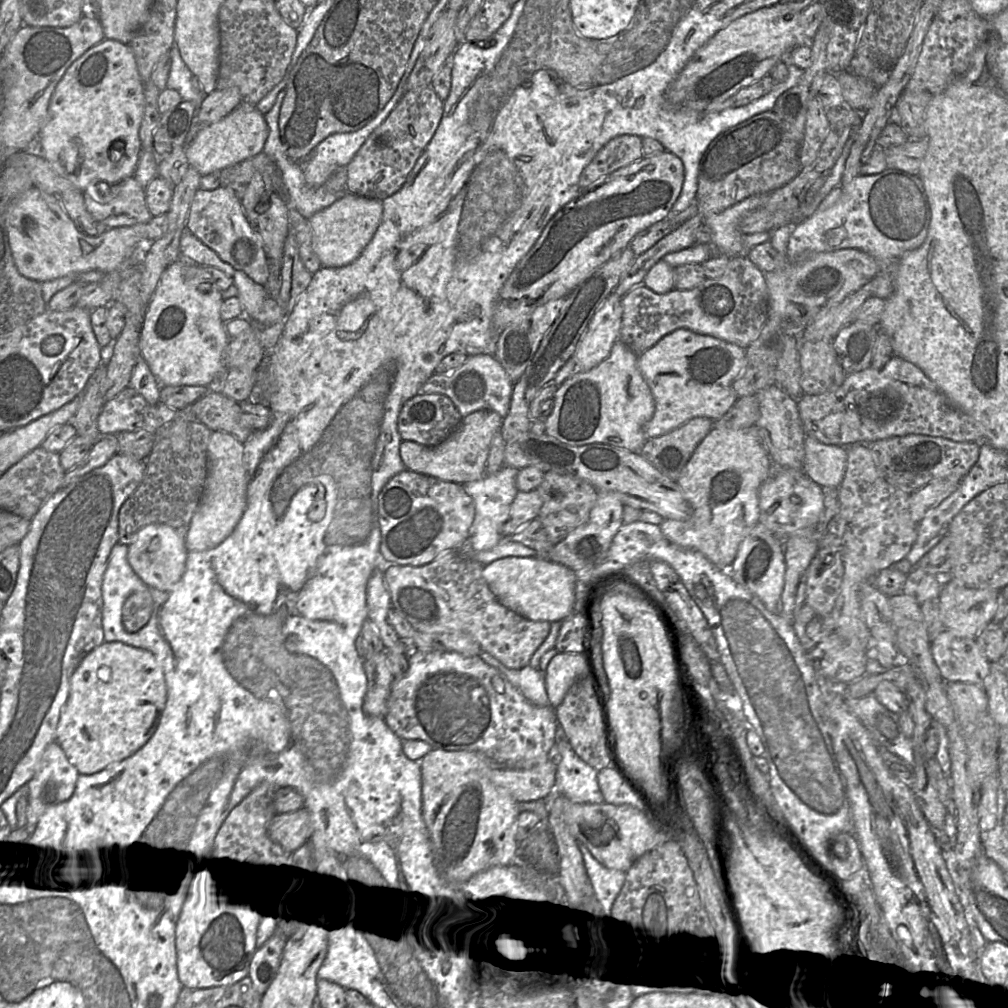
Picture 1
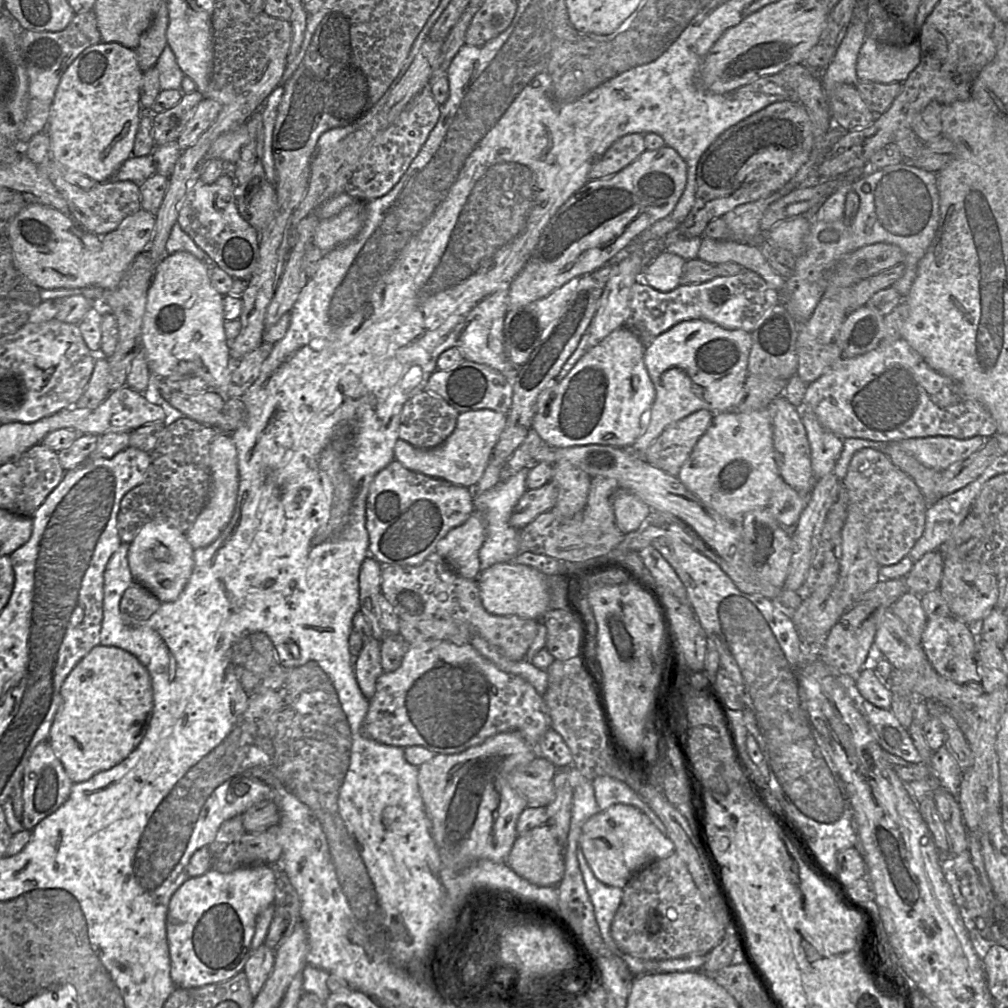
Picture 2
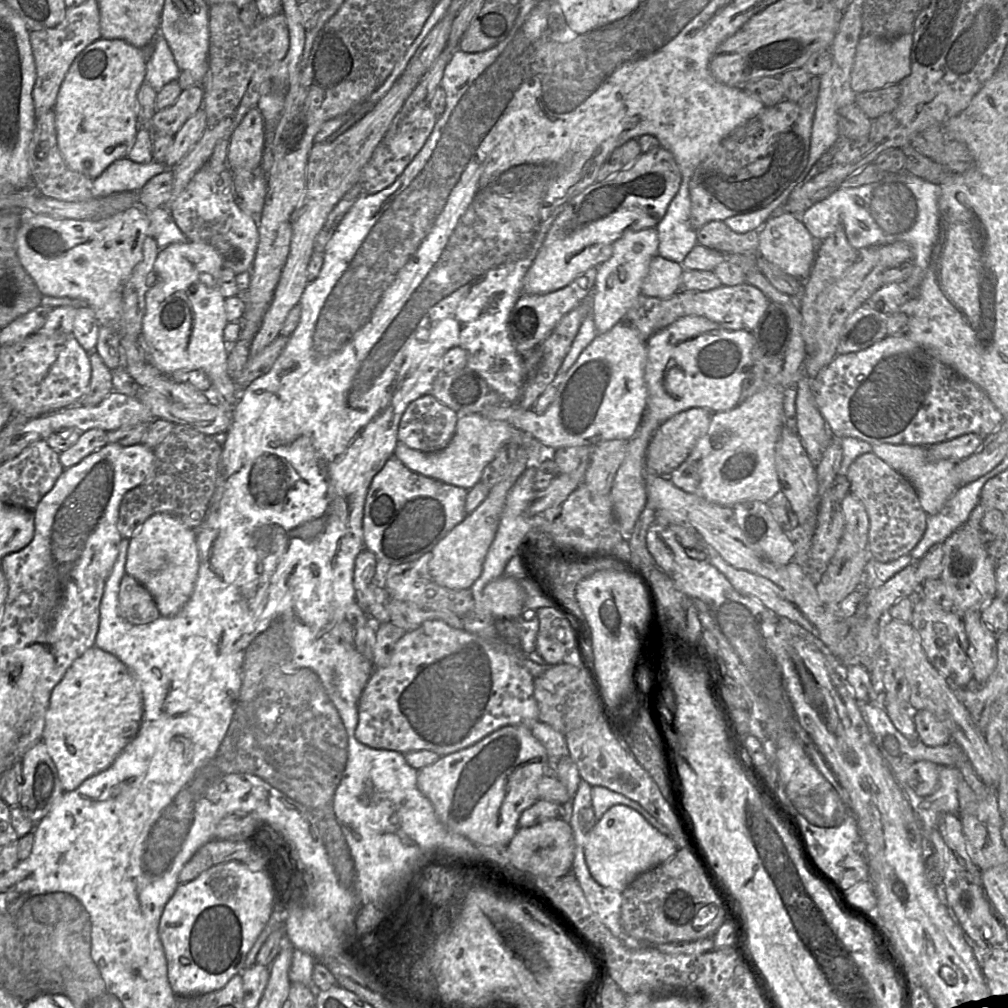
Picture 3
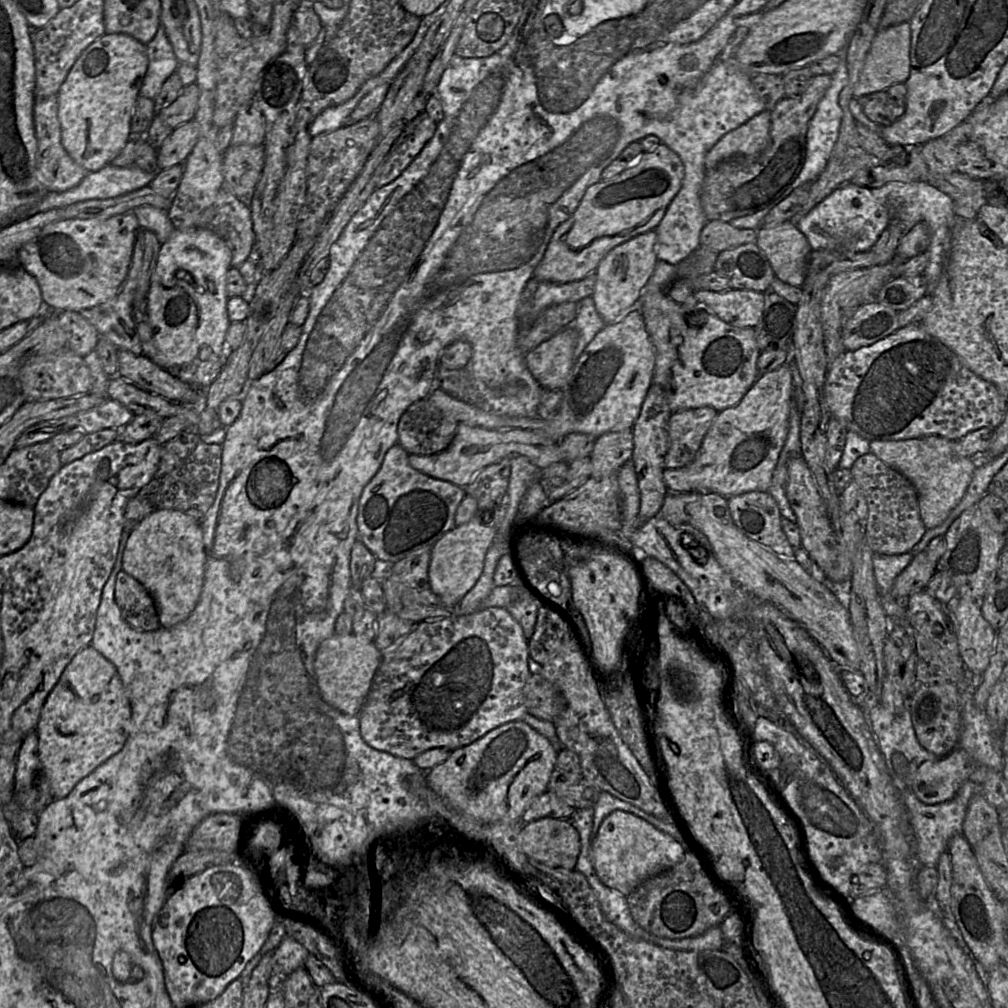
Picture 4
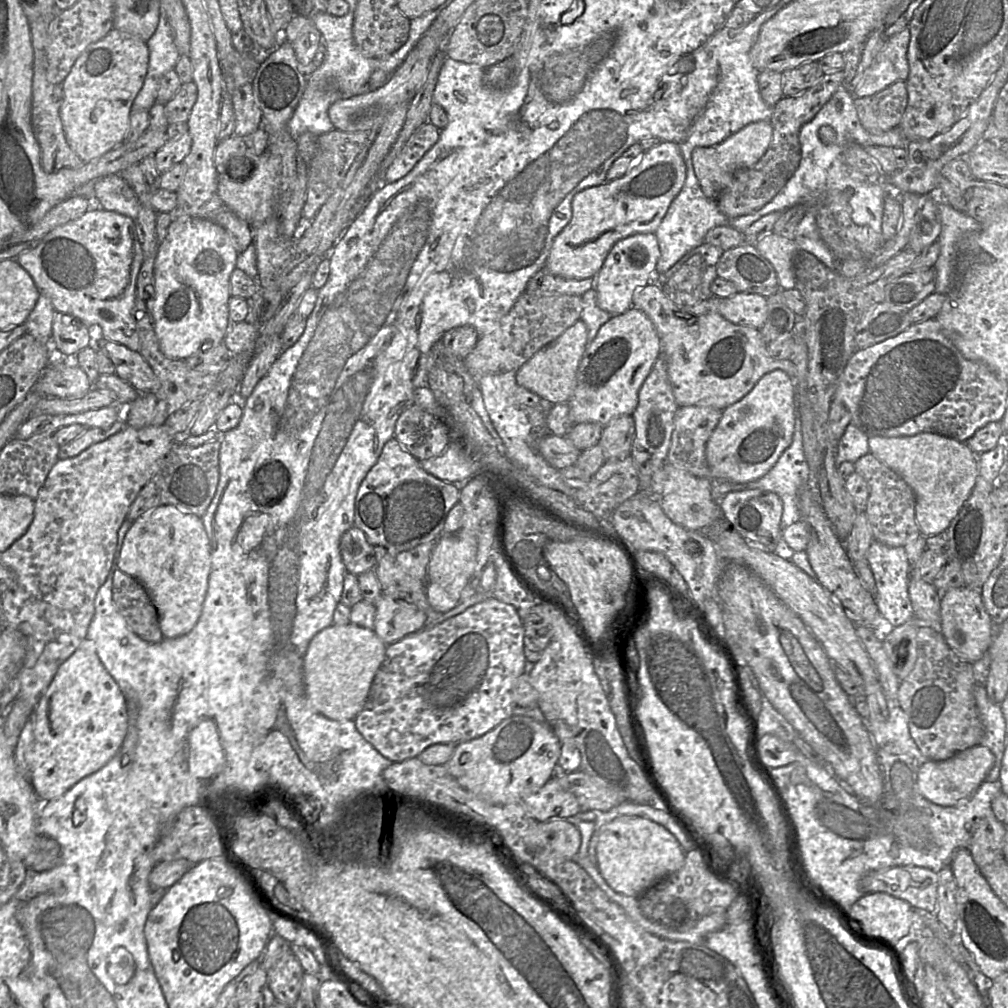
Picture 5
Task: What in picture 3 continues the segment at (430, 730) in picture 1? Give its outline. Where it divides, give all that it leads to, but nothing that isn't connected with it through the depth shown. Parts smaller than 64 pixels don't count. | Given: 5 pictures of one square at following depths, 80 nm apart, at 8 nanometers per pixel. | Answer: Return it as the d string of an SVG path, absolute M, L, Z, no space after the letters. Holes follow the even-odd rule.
M429 620L418 628L406 632L396 644L394 653L387 666L375 668L358 702L359 722L356 737L363 744L375 748L397 751L406 754L410 751L430 750L440 756L450 755L476 744L489 734L505 727L521 725L529 728L538 721L539 709L534 697L533 676L522 666L522 654L509 654L482 637L456 629L441 620Z

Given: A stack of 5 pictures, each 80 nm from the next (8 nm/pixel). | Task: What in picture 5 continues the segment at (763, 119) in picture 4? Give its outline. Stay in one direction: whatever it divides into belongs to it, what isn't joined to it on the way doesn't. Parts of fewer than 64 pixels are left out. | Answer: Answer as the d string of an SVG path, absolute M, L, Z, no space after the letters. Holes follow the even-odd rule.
M757 121L746 125L717 145L695 148L692 152L693 167L704 195L717 200L738 171L752 167L765 154L771 143L772 133L770 121Z

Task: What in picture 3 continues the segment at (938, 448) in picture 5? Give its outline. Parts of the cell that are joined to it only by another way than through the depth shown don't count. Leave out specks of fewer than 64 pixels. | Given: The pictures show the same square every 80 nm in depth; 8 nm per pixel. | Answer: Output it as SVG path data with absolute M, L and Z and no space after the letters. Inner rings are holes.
M888 443L875 444L872 446L872 453L874 455L902 475L914 487L921 507L927 515L935 515L940 512L946 501L960 486L956 482L955 465L957 462L949 460L929 460L926 455L927 446Z

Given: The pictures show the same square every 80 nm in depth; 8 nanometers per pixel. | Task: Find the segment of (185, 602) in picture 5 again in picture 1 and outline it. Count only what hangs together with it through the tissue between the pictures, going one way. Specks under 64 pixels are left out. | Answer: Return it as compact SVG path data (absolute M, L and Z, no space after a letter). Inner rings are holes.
M148 524L141 528L128 545L127 560L136 575L150 588L171 589L182 578L188 550L185 538L166 524Z

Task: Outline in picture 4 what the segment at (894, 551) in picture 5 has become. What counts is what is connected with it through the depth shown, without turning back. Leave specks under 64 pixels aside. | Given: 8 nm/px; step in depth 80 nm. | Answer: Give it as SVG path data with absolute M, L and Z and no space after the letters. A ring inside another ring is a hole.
M912 552L898 555L873 554L873 573L880 596L891 595L896 577L912 562L913 558Z

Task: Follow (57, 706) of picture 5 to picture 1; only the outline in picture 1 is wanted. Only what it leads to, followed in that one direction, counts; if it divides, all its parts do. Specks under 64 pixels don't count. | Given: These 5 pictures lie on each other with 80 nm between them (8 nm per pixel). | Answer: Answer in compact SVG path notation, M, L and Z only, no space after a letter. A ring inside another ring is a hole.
M104 642L80 662L70 678L68 700L56 730L56 743L79 775L96 774L140 750L152 737L167 701L164 672L153 653L122 642Z

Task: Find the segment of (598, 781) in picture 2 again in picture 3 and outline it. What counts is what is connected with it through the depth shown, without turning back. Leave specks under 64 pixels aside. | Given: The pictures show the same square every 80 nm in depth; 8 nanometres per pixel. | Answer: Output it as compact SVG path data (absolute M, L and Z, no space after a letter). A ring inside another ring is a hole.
M601 786L592 788L592 807L594 810L594 824L613 806L623 805L639 812L647 822L657 829L661 834L672 839L670 831L651 816L640 804Z

